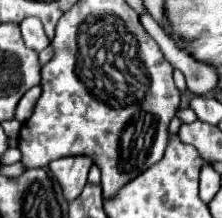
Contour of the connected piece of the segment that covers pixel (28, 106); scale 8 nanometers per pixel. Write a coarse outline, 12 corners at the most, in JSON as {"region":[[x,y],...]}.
{"region":[[40,87],[32,89],[20,99],[16,119],[26,123],[30,119]]}

